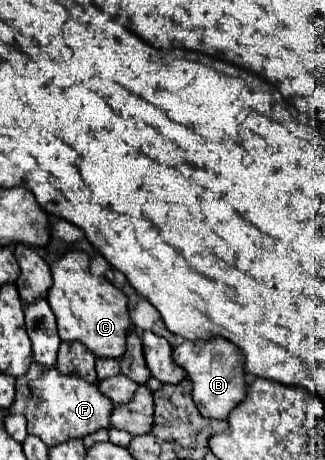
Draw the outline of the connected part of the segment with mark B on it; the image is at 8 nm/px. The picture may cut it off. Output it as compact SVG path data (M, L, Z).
M225 338L187 340L173 348L173 360L185 368L187 376L193 380L193 400L203 416L227 420L229 412L245 398L245 358L233 342Z

